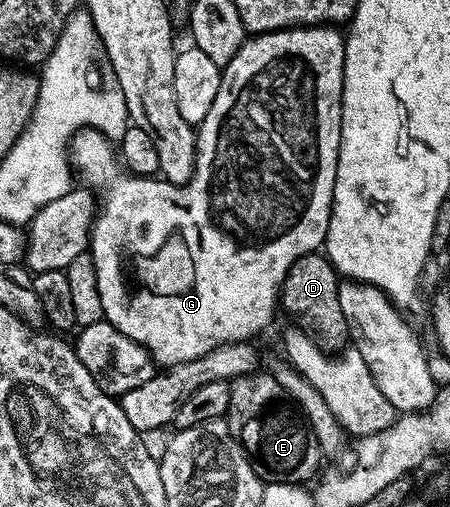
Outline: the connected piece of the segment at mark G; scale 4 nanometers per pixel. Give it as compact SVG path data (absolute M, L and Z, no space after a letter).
M315 25L313 27L287 27L284 31L265 31L262 35L254 35L247 38L242 47L236 53L236 57L232 57L232 61L228 61L226 66L221 68L221 79L219 81L219 89L216 92L215 100L212 101L211 109L208 110L207 116L204 117L202 123L196 127L196 138L198 141L198 152L196 153L196 165L192 177L186 183L181 185L176 183L168 183L158 177L143 177L141 175L131 175L120 166L119 156L116 154L116 147L111 140L105 135L99 133L91 127L83 127L82 130L70 138L70 146L68 148L68 158L70 166L76 172L77 178L82 179L87 188L98 190L97 198L100 200L100 206L97 208L96 215L91 229L90 238L88 240L88 254L96 267L96 281L100 289L100 305L102 306L102 314L105 322L110 323L116 329L120 329L120 333L124 333L124 337L128 337L132 341L136 341L149 354L151 359L159 368L175 367L184 361L196 361L196 357L204 357L204 353L212 353L212 349L216 349L220 345L228 345L229 343L244 343L253 340L253 335L258 335L270 322L274 319L274 310L277 312L280 307L280 292L282 283L288 277L288 269L292 269L292 265L300 257L315 254L325 244L326 234L328 233L328 225L330 224L330 206L332 205L332 197L334 196L334 186L336 185L336 169L338 168L338 150L340 149L340 137L342 136L342 82L344 81L344 49L346 48L346 36L337 26L334 25Z

